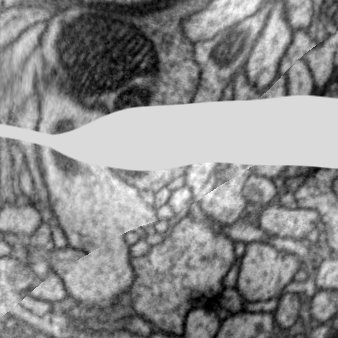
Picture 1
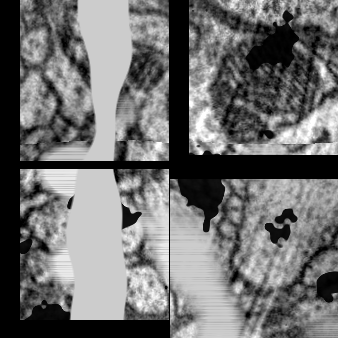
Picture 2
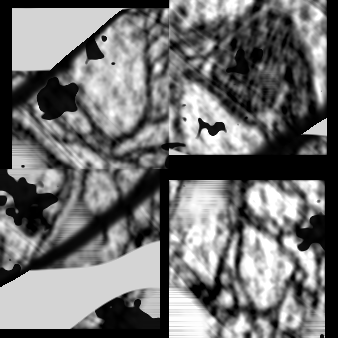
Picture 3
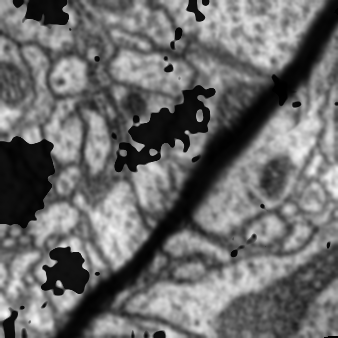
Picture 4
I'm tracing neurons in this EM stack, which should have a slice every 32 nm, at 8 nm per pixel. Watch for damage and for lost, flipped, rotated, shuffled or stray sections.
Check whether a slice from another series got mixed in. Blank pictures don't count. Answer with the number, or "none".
none

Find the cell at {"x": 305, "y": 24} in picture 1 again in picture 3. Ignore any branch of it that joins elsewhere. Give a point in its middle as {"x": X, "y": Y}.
{"x": 100, "y": 196}

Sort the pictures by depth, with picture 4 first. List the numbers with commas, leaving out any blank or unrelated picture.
4, 3, 2, 1

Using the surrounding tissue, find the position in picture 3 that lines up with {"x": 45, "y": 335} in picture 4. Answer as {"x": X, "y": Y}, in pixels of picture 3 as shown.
{"x": 285, "y": 335}

